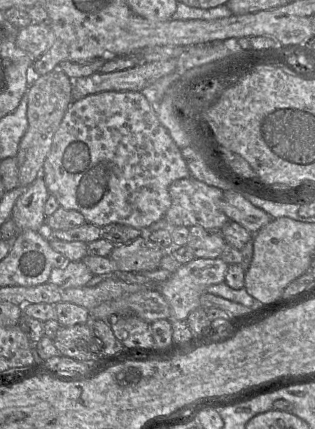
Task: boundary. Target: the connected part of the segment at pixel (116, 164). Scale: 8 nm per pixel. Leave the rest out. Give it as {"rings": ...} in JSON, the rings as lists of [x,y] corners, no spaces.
{"rings":[[[106,91],[73,101],[54,134],[51,149],[44,162],[41,176],[46,183],[49,193],[56,197],[63,208],[79,211],[87,222],[99,227],[112,223],[124,224],[139,230],[146,230],[146,232],[147,228],[164,217],[171,206],[170,185],[178,179],[191,177],[181,149],[172,140],[168,130],[160,123],[146,97],[141,92],[134,91]]]}

